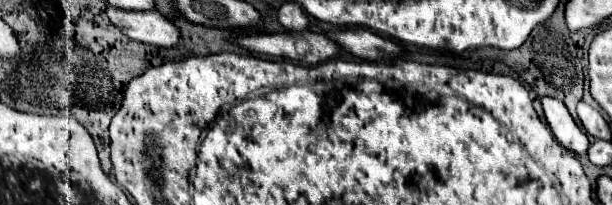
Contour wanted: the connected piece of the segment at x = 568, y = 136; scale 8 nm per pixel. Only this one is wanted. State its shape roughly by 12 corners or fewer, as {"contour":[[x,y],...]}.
{"contour":[[541,97],[545,119],[557,141],[585,155],[587,135],[563,101]]}

